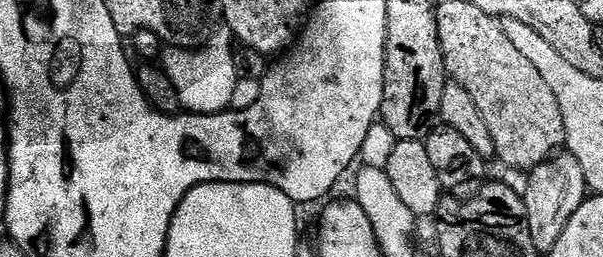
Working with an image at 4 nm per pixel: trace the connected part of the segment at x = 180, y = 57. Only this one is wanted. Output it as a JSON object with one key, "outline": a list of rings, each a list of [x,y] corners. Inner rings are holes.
{"outline":[[[215,28],[209,41],[197,49],[167,48],[160,65],[179,93],[183,110],[191,113],[221,113],[230,109],[232,91],[238,82],[240,70],[229,29]]]}

